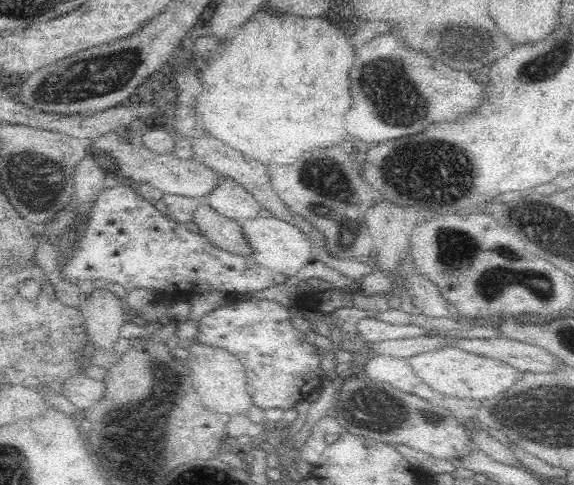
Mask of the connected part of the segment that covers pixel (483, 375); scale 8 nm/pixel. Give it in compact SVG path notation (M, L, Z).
M452 346L413 355L406 358L406 362L412 365L416 375L426 385L430 385L434 391L452 395L452 397L460 397L460 399L492 399L498 393L512 387L512 383L516 383L516 379L522 377L522 372L502 361L482 357L466 352L466 350L452 348Z

